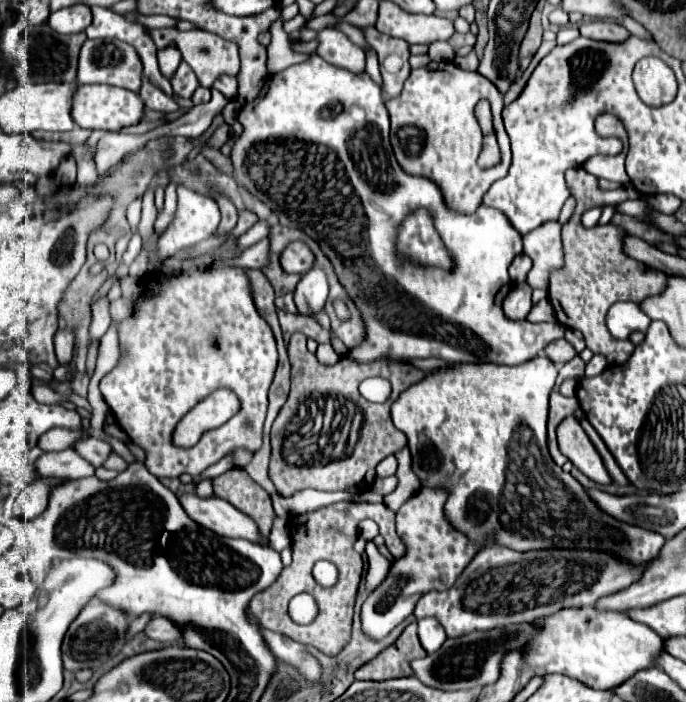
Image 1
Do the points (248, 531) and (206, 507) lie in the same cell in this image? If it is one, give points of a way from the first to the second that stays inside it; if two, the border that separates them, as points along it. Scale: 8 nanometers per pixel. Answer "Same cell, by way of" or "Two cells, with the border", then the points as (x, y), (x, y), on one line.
Same cell, by way of (232, 523)

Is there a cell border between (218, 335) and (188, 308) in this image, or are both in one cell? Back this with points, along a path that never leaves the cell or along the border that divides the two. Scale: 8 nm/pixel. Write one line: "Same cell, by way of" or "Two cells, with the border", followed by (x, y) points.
Same cell, by way of (202, 320)

